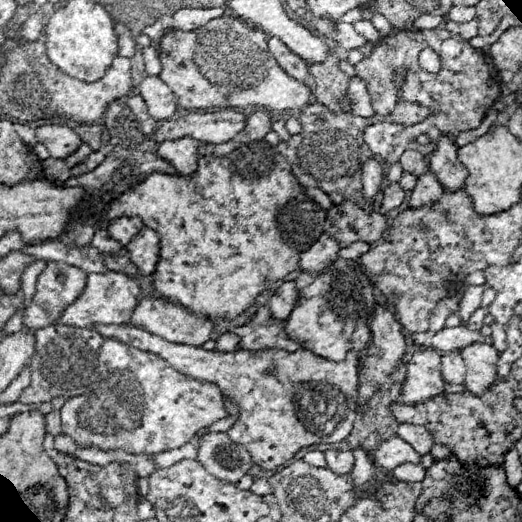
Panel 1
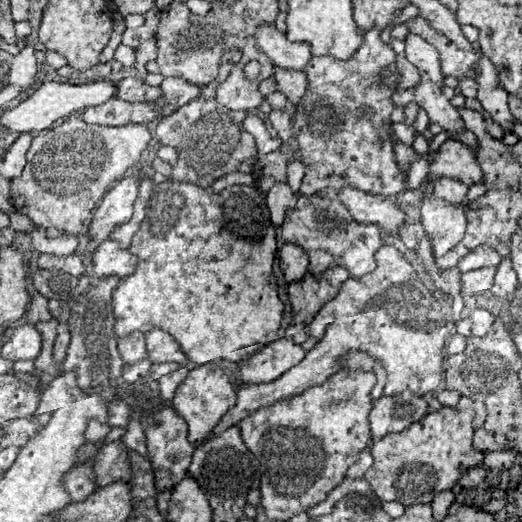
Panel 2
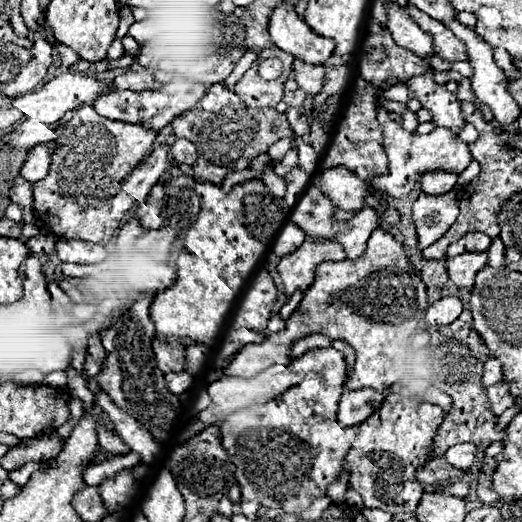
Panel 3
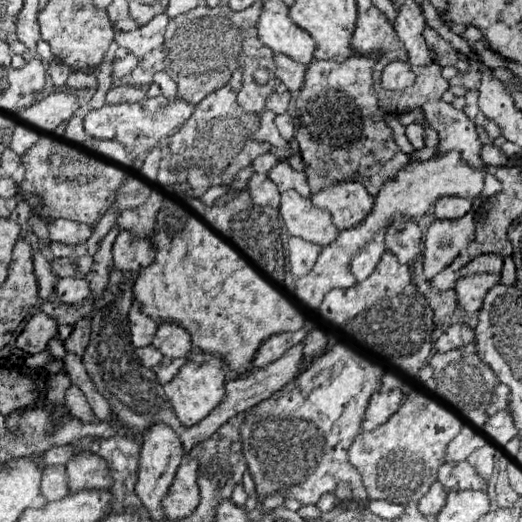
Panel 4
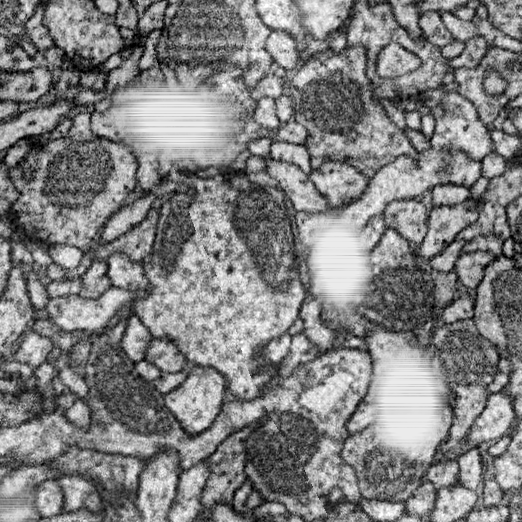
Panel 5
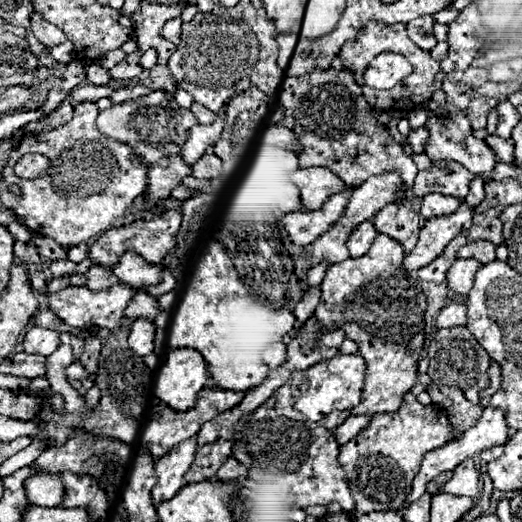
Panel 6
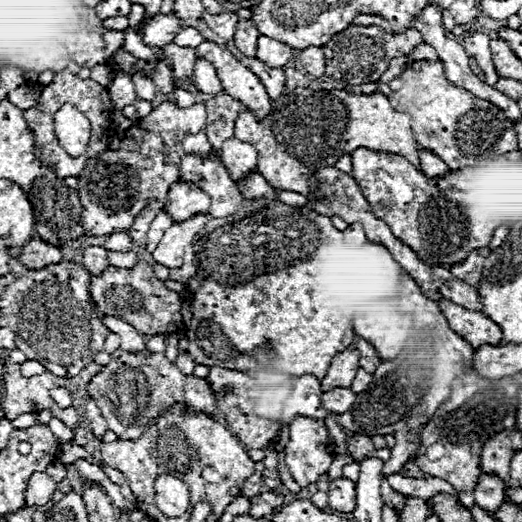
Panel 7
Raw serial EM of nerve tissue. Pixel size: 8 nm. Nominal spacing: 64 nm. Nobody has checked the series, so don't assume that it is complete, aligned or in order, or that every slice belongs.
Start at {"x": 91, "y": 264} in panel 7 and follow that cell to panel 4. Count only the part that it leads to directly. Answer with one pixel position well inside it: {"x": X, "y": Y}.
{"x": 277, "y": 103}

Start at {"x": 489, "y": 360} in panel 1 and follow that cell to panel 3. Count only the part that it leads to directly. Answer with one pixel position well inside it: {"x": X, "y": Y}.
{"x": 410, "y": 156}

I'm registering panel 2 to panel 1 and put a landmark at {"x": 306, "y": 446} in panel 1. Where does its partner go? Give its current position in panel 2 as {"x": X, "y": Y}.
{"x": 446, "y": 341}

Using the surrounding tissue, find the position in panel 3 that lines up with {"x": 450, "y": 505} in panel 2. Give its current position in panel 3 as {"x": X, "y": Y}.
{"x": 419, "y": 496}

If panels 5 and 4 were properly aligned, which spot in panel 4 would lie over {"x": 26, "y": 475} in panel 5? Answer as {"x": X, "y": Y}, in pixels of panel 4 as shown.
{"x": 25, "y": 459}

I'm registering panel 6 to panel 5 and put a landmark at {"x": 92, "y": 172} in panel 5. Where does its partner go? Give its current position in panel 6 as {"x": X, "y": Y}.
{"x": 99, "y": 165}

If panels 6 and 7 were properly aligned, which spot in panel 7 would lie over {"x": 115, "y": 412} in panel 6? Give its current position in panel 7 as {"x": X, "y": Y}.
{"x": 412, "y": 418}

